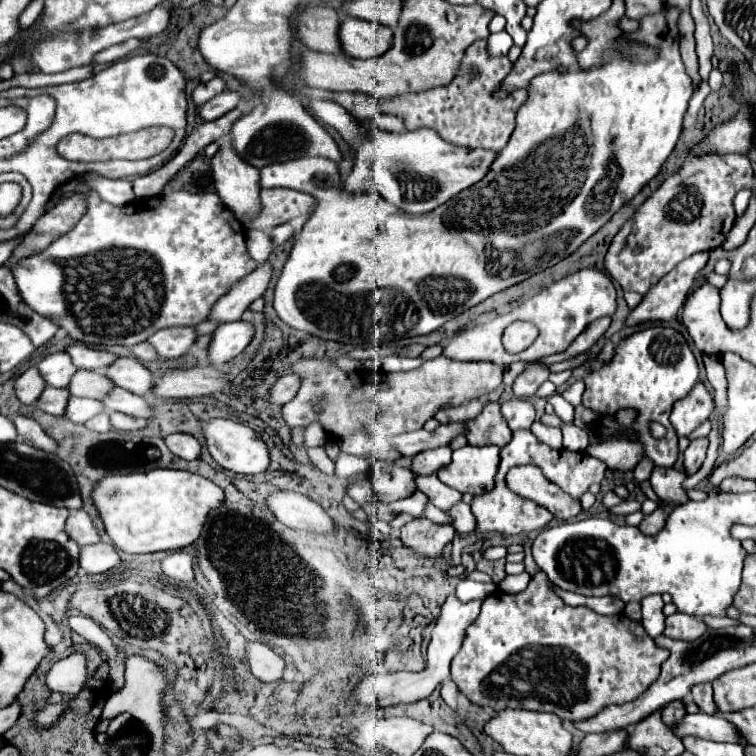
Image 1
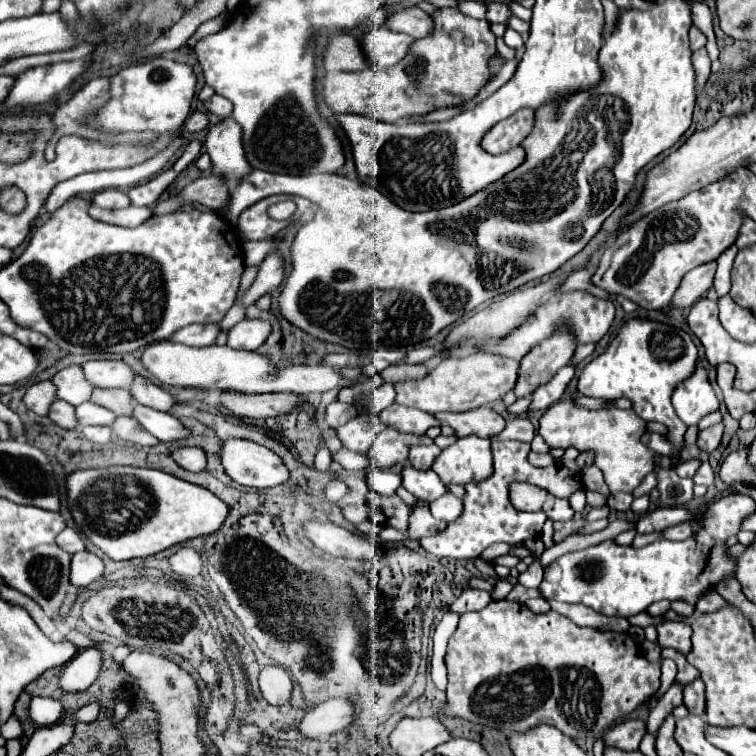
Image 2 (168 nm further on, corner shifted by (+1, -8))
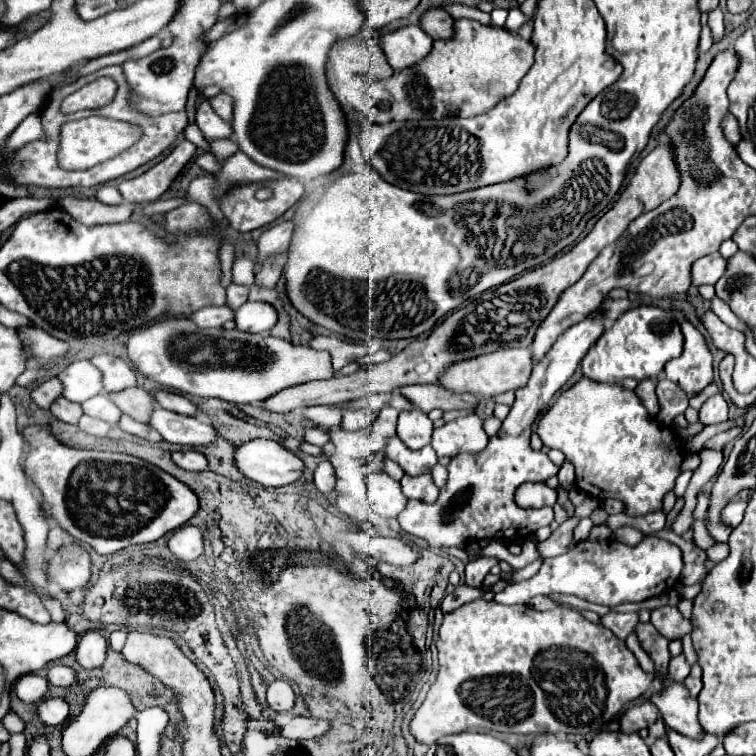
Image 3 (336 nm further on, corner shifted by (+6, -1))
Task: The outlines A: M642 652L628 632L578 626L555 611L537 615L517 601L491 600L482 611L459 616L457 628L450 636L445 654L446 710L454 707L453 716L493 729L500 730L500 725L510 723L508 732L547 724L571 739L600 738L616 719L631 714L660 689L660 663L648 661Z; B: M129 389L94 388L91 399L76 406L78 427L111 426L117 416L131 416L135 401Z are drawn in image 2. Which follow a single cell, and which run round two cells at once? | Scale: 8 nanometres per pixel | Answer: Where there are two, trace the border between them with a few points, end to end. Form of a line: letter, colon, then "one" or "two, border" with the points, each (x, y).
A: one
B: two, border (88, 400), (107, 407), (116, 416)

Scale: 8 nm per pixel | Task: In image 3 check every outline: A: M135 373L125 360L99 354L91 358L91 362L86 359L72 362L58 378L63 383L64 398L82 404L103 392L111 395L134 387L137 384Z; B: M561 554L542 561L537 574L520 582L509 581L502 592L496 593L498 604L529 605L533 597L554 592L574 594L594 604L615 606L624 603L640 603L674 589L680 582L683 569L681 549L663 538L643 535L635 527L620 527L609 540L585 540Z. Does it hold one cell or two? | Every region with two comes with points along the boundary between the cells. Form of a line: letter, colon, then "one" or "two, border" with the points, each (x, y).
A: two, border (90, 363), (101, 373), (103, 391)
B: two, border (611, 538), (629, 545), (634, 545), (645, 538)

